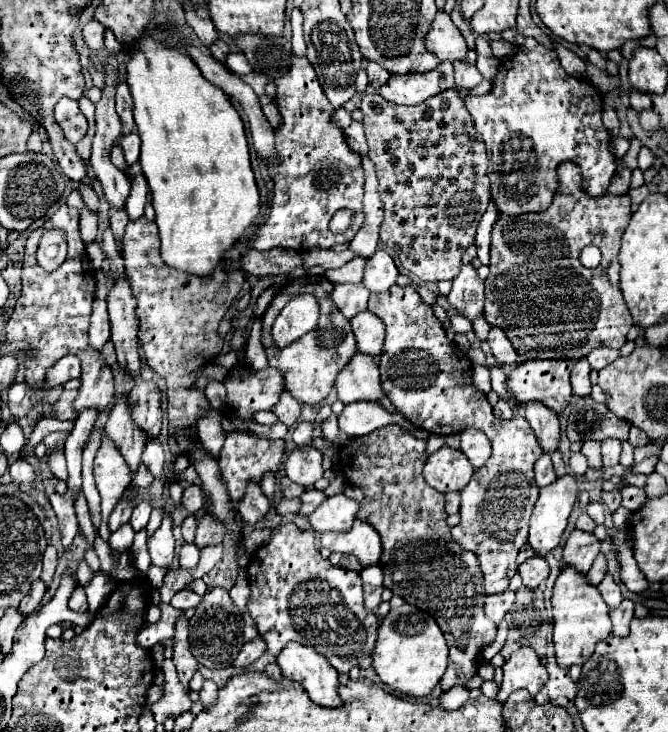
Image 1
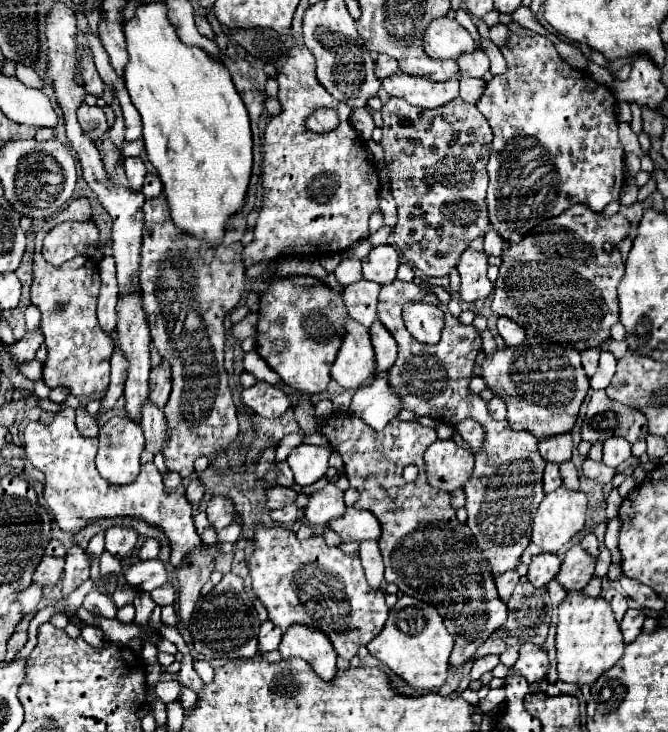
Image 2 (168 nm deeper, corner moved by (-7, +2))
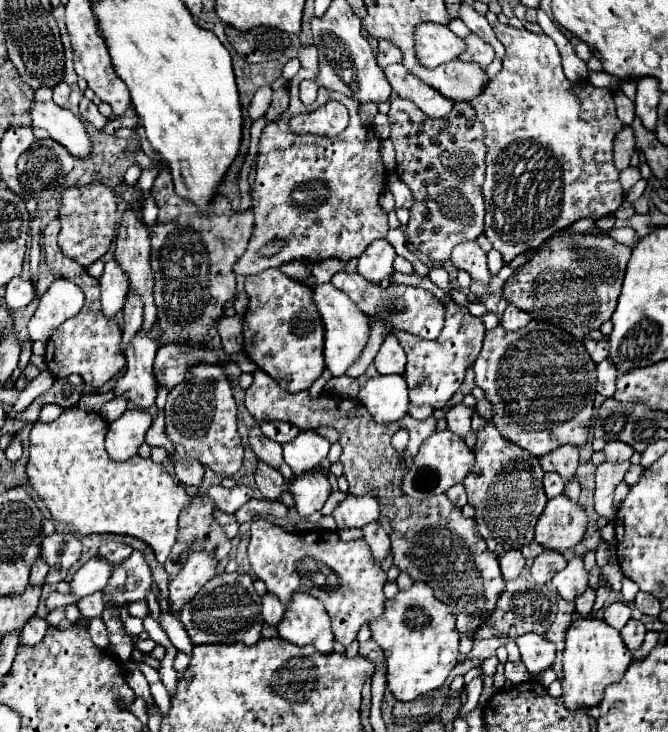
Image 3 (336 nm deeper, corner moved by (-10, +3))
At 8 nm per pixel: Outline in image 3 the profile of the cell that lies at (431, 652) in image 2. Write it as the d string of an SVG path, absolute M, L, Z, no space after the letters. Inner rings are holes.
M415 582L407 592L399 592L395 598L385 602L385 616L371 622L371 640L377 642L385 652L387 686L393 696L403 702L415 700L441 688L459 656L459 634L455 632L455 618L451 616L451 610L441 600L437 600L433 590L423 582Z

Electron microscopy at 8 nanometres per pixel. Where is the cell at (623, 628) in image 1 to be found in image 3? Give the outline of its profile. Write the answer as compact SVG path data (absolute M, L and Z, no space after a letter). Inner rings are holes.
M631 618L631 620L623 626L621 636L623 636L623 642L627 644L627 648L629 648L631 652L635 652L635 650L641 648L641 644L643 644L643 636L645 636L645 626L643 626L643 622Z

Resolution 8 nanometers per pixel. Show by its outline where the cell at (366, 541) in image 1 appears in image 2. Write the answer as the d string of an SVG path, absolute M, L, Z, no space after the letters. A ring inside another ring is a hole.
M348 507L342 517L330 521L330 527L342 537L342 541L378 539L382 531L378 519L370 511L356 509L356 507Z

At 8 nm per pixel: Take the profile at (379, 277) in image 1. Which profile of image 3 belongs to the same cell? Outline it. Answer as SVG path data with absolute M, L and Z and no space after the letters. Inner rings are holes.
M375 240L367 246L367 250L359 256L357 272L375 284L379 284L383 278L393 274L393 260L395 250L387 240Z

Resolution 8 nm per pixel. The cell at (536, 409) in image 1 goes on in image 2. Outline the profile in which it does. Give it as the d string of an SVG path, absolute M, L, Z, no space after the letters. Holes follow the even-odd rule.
M568 433L562 437L548 437L538 443L538 449L544 461L566 463L572 457L572 437Z

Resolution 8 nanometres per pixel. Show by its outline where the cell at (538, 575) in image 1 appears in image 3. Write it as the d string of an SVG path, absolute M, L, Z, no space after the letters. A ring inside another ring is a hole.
M543 550L531 564L531 576L537 584L545 584L549 582L559 570L563 570L567 566L567 560L563 558L561 552L551 552L551 550Z

